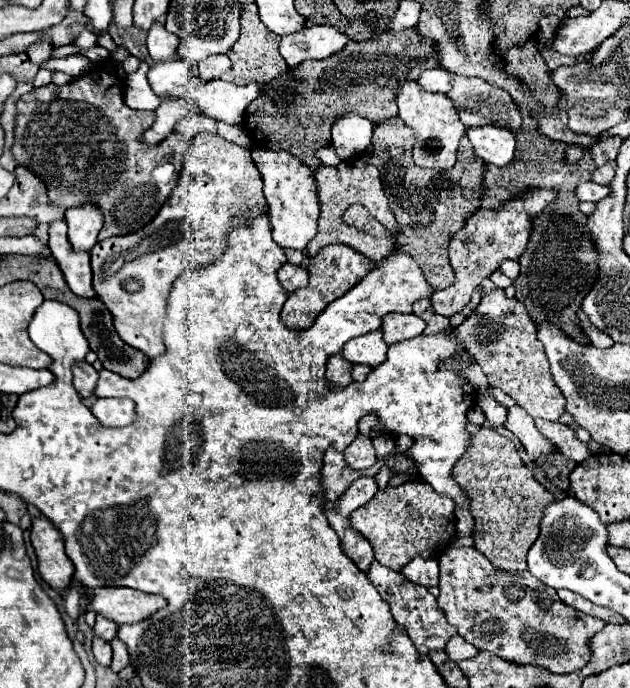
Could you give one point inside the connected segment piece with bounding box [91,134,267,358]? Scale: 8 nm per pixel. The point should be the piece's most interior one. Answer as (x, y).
(219, 189)

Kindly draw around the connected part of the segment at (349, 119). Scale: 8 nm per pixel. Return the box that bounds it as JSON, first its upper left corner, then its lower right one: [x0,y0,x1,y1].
[331,114,373,160]

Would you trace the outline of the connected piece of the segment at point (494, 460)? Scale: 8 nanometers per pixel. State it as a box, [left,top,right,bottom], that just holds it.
[453,426,553,570]

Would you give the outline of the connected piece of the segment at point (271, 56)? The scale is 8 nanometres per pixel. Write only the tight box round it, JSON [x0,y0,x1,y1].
[221,2,289,86]

